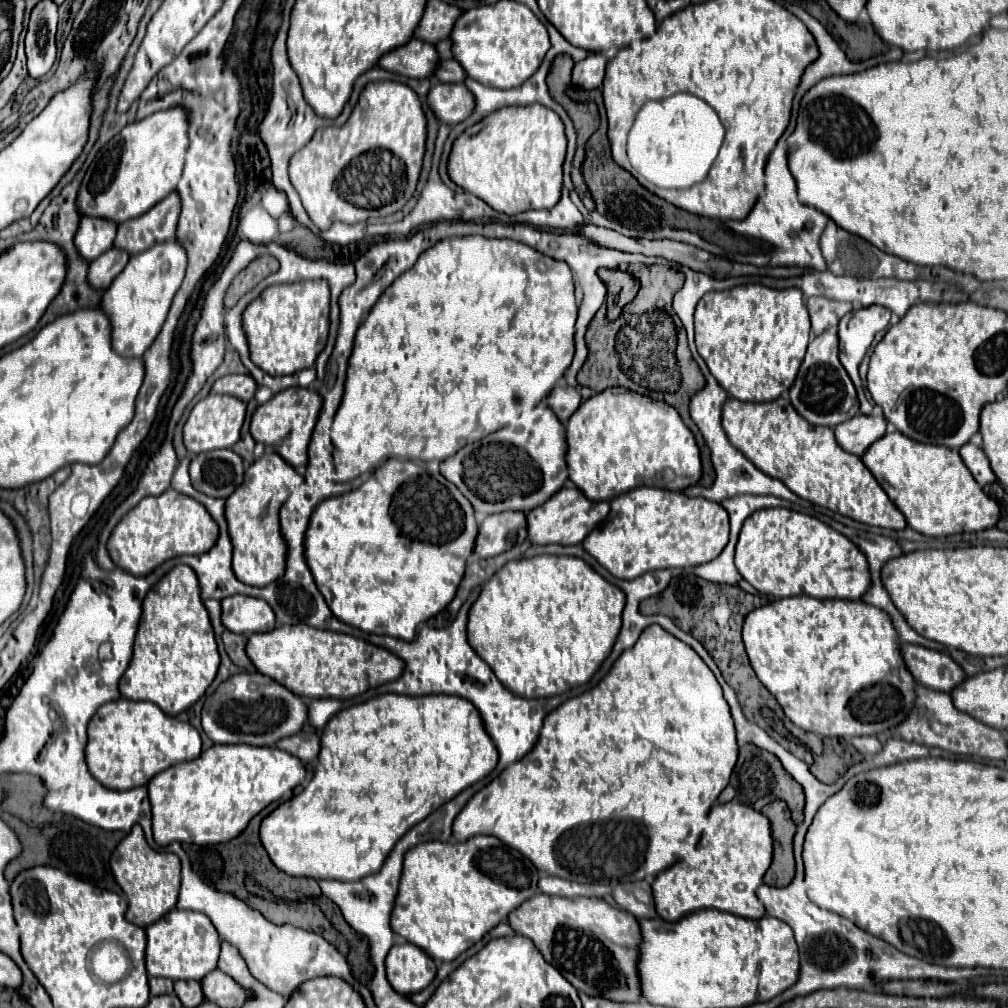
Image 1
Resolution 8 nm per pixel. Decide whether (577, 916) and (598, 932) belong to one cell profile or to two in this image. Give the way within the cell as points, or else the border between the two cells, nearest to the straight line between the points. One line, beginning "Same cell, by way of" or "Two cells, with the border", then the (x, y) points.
Same cell, by way of (588, 926)

